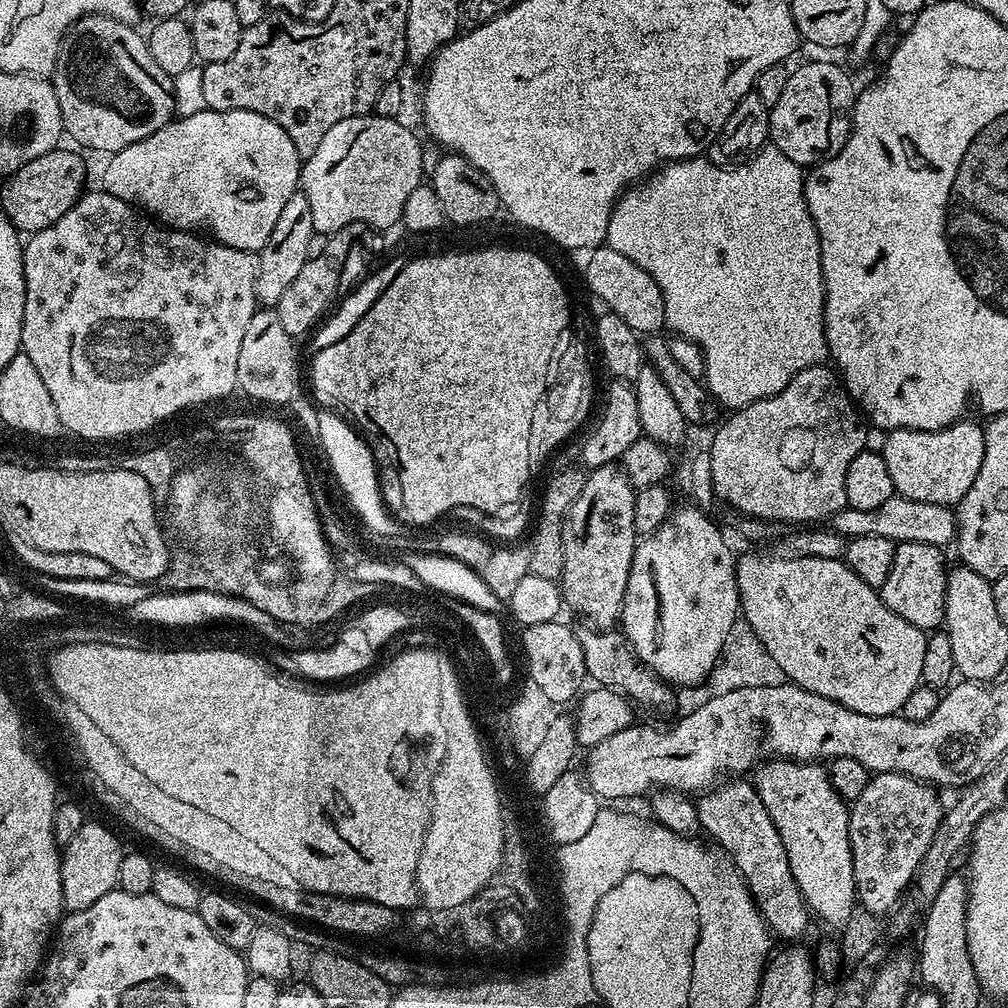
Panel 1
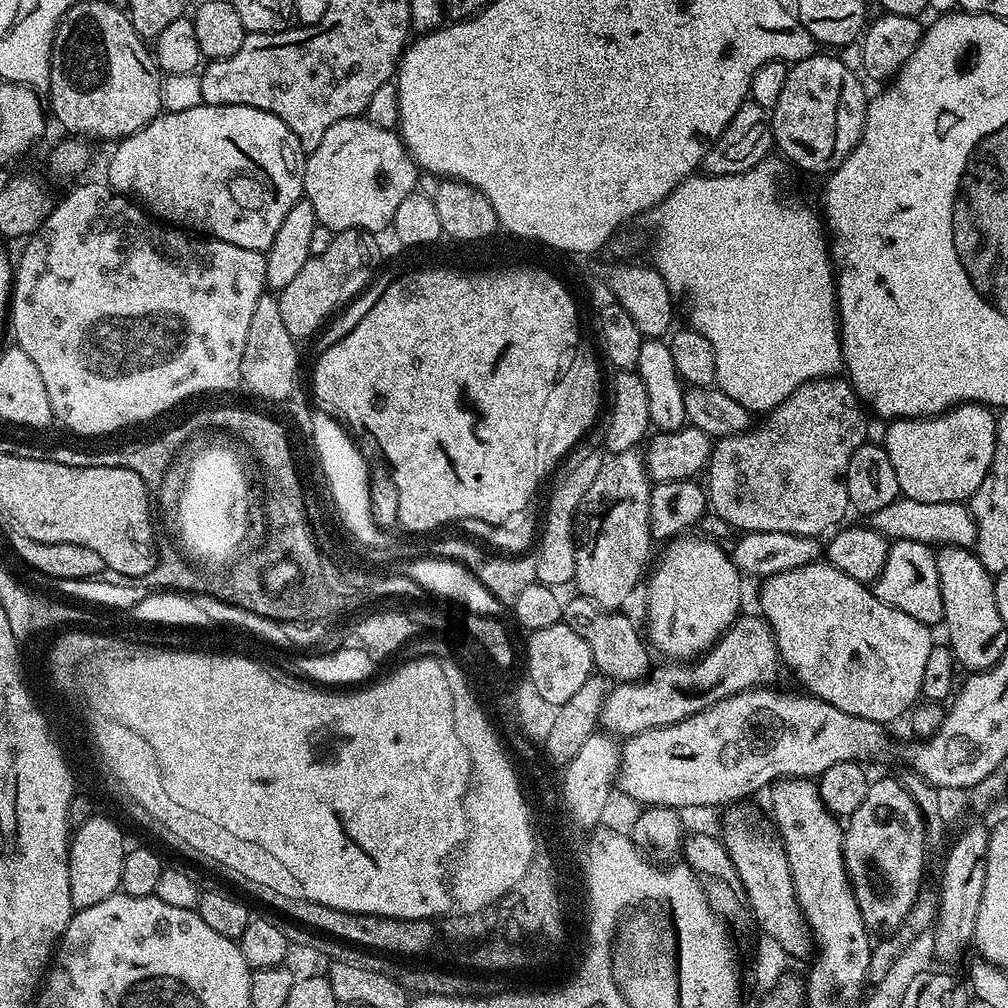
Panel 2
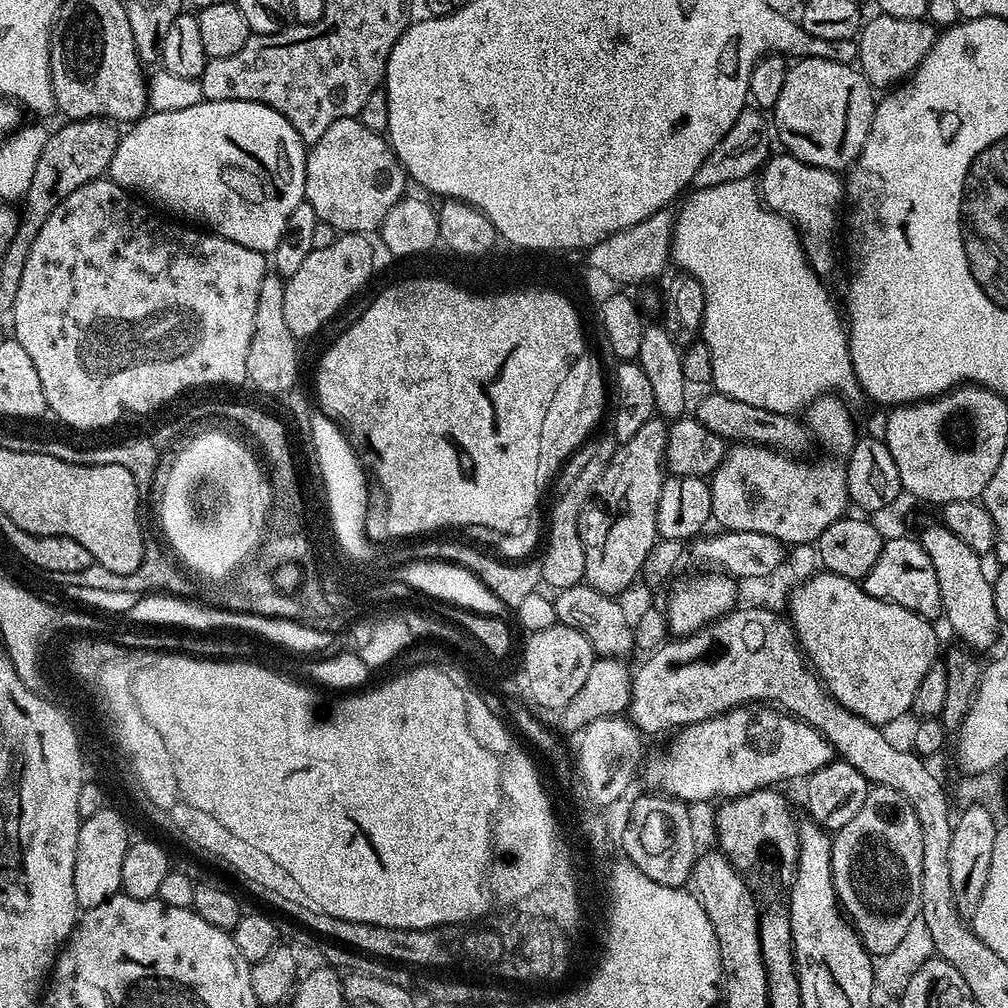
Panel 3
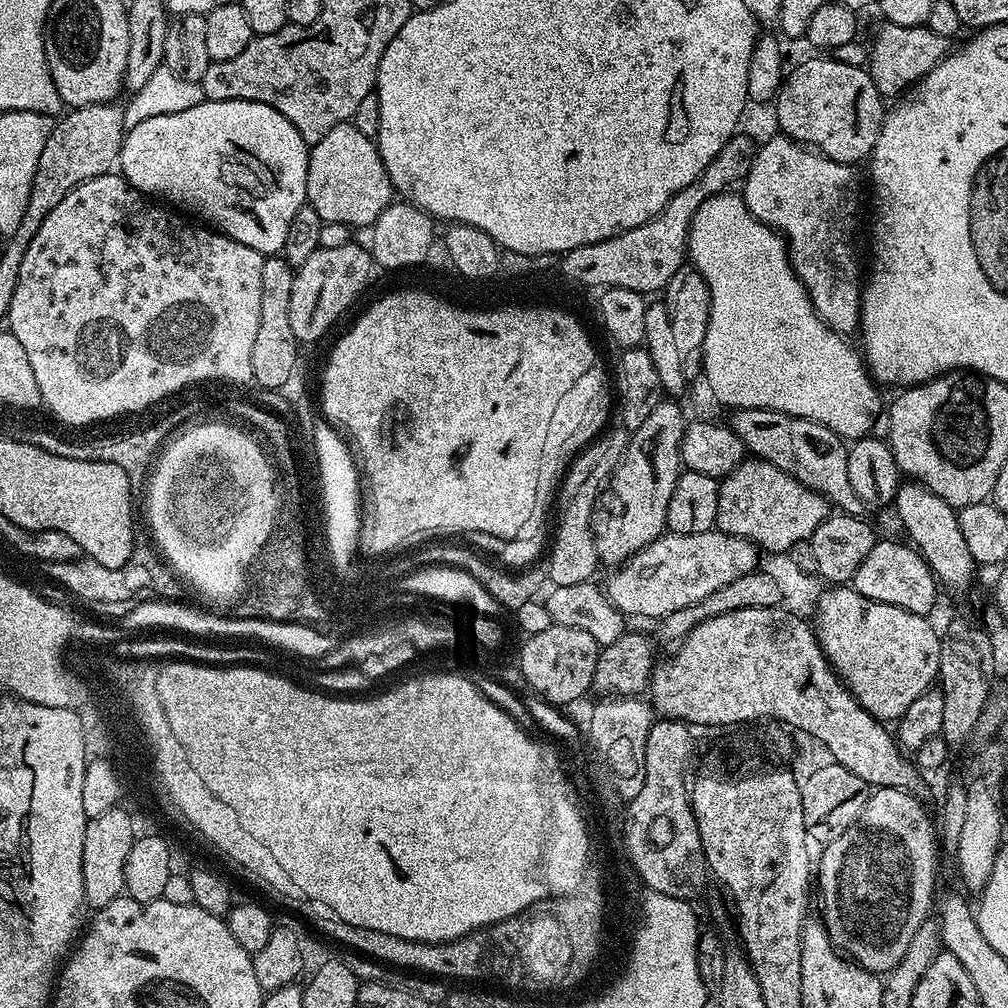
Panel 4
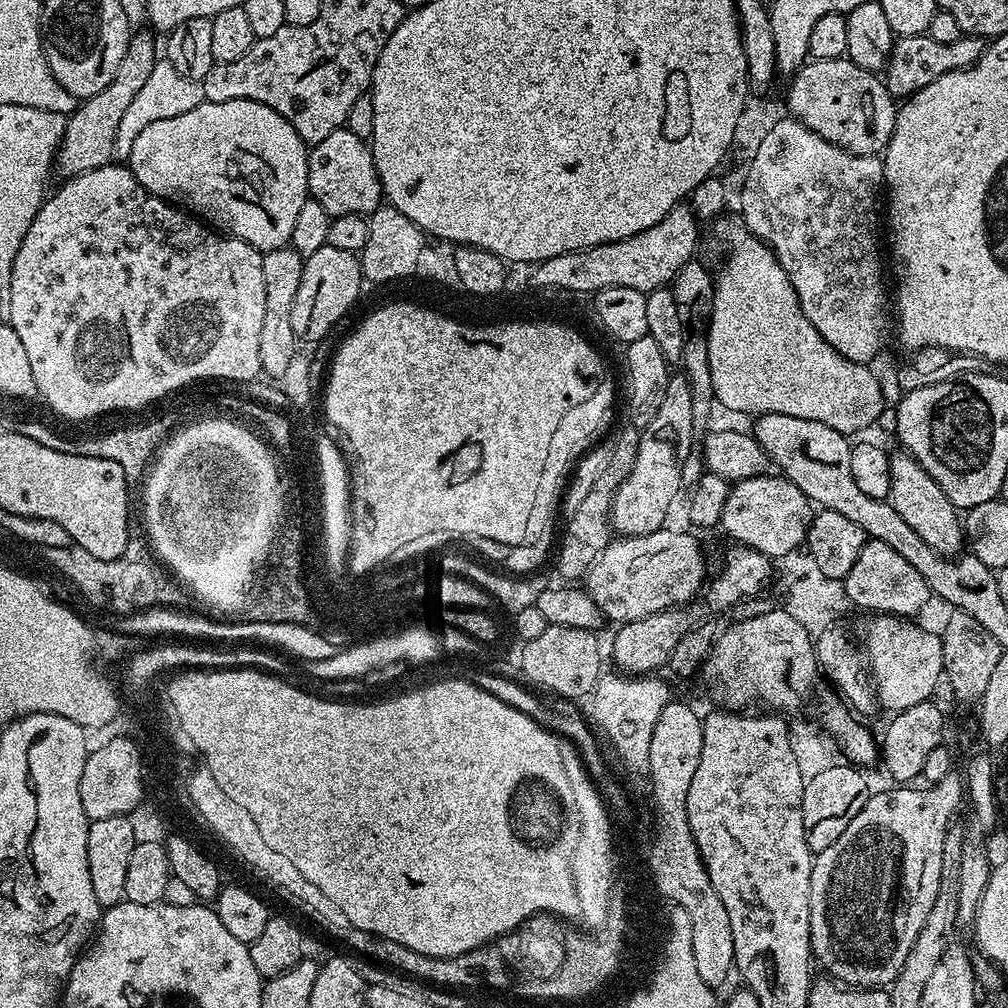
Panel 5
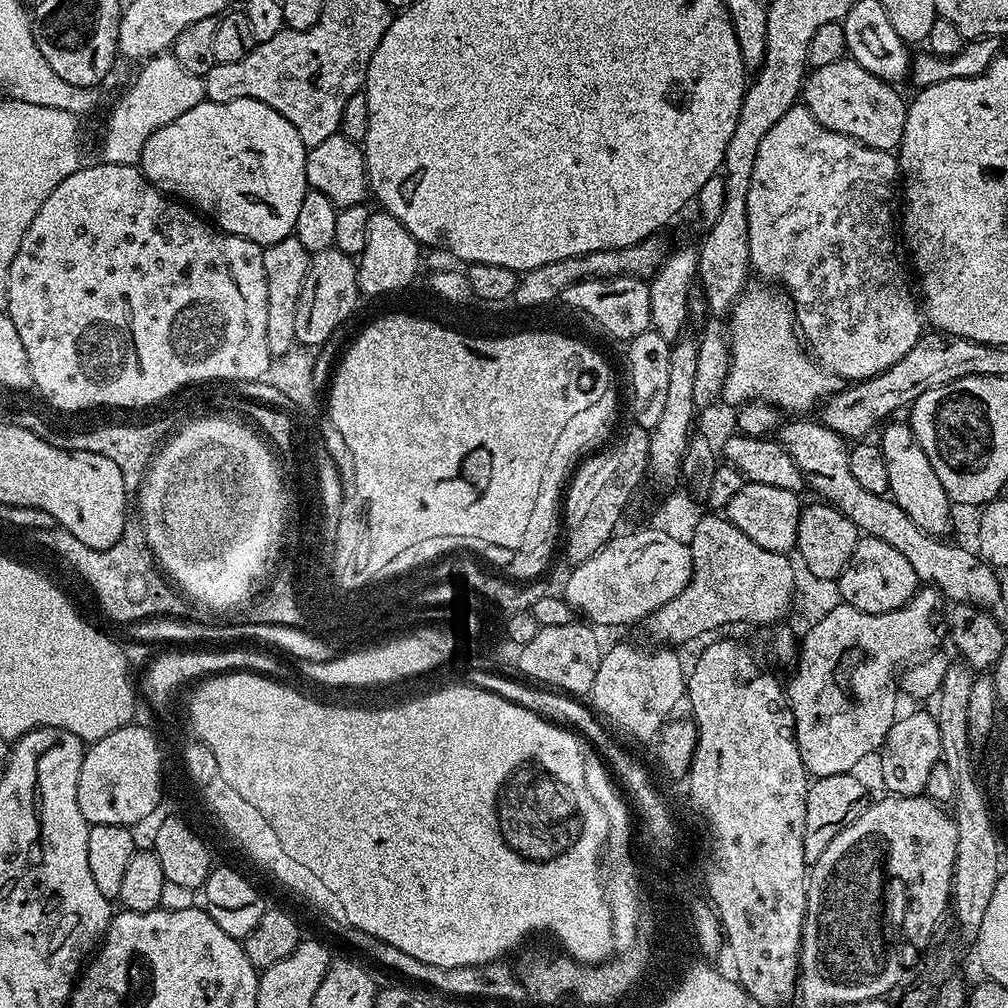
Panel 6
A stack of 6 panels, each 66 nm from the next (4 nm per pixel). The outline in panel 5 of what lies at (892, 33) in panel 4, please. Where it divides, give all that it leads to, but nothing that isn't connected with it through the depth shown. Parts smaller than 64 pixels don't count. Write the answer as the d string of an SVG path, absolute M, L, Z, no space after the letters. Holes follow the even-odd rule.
M927 34L923 36L896 36L892 52L887 64L882 69L882 79L893 98L907 98L918 90L930 86L934 78L942 78L942 74L950 74L954 70L969 68L978 62L984 53L986 40L983 36L961 35L958 42L934 42Z

